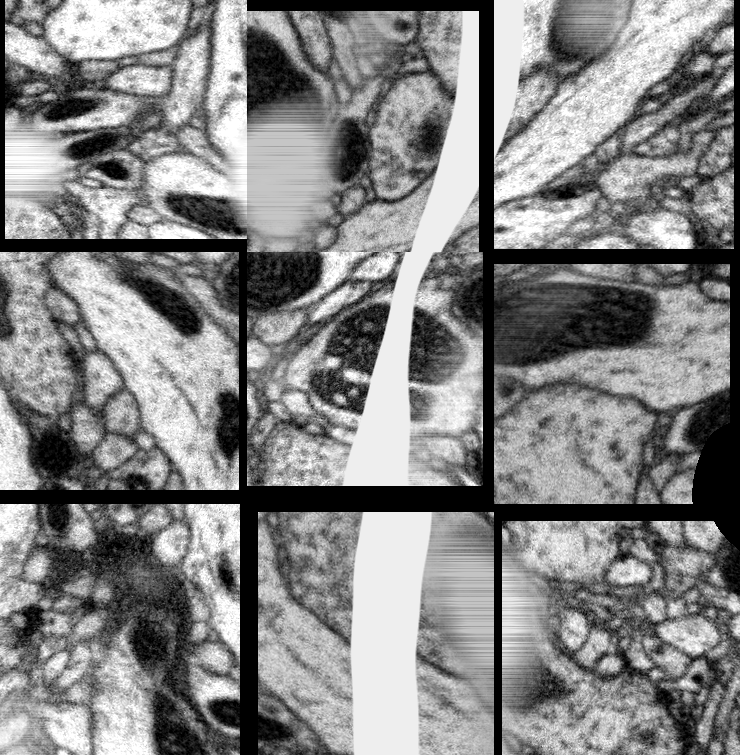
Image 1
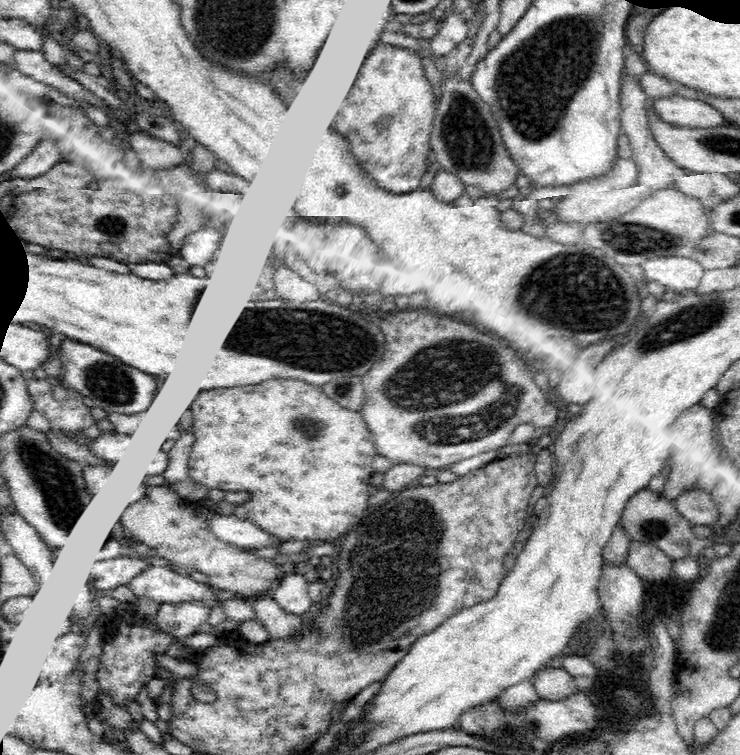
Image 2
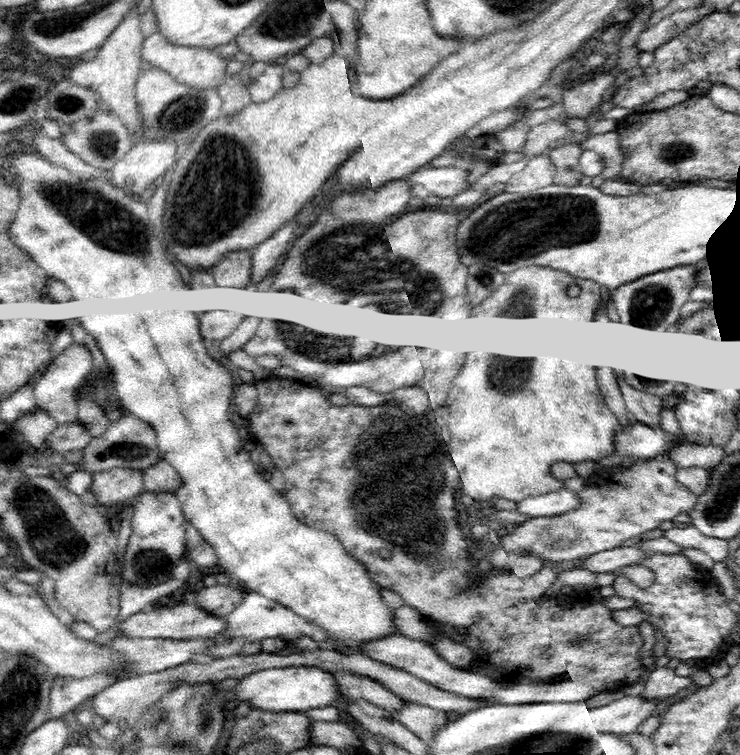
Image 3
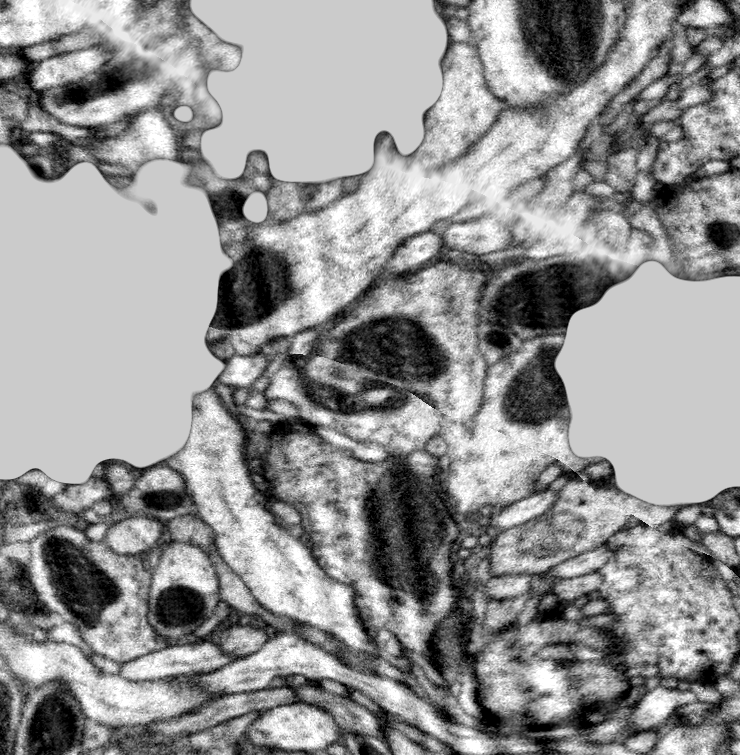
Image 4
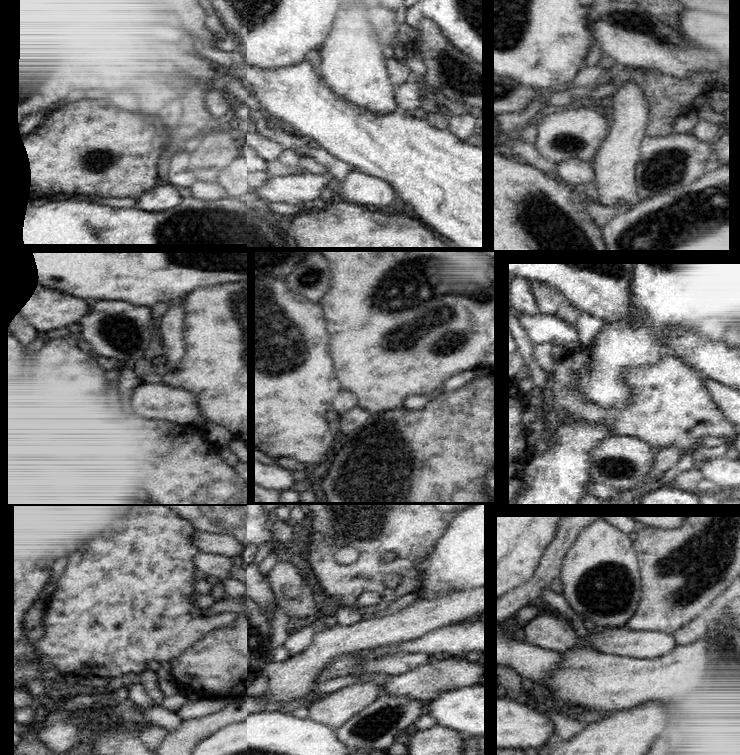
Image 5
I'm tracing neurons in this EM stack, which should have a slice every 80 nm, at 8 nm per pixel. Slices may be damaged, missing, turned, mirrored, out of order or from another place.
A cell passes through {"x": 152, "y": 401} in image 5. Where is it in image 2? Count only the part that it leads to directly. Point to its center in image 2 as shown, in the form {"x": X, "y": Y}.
{"x": 115, "y": 448}

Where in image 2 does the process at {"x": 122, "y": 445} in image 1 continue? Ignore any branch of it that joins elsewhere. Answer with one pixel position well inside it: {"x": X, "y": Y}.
{"x": 697, "y": 507}

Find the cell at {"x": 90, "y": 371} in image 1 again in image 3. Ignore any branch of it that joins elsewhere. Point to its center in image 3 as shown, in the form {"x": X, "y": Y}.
{"x": 55, "y": 391}

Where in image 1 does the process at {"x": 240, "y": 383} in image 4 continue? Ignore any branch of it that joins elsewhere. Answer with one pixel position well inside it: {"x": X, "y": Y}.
{"x": 254, "y": 356}

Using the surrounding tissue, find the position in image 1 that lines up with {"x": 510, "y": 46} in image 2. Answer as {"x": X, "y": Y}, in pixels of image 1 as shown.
{"x": 313, "y": 66}

